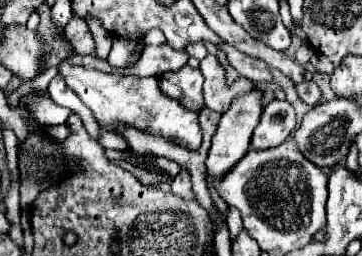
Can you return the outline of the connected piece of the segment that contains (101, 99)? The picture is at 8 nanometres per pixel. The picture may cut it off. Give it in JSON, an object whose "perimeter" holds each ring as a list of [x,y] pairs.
{"perimeter":[[[60,64],[60,74],[66,78],[66,84],[78,94],[78,98],[94,112],[94,118],[98,120],[100,126],[126,122],[140,130],[148,130],[154,136],[174,138],[184,148],[190,150],[196,150],[202,142],[198,114],[186,110],[178,100],[164,96],[158,88],[158,78],[104,74],[98,70],[88,70],[84,66],[70,66],[70,64]]]}

